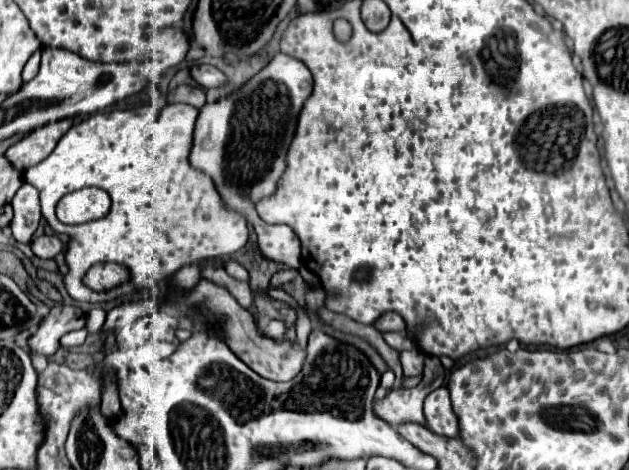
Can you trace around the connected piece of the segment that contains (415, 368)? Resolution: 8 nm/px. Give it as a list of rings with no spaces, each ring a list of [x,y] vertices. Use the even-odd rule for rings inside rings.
[[[420,350],[400,352],[400,362],[404,368],[404,376],[418,376],[424,370],[424,354]]]

